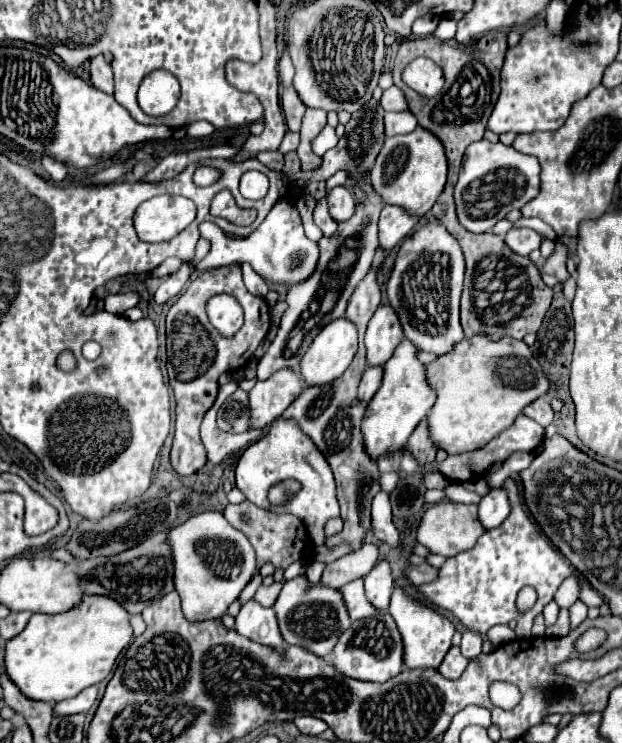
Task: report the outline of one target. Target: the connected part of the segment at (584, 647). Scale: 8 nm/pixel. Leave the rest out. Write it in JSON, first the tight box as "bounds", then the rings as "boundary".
{"bounds":[576,628,606,651],"boundary":[[[590,628],[590,631],[586,631],[580,641],[576,641],[576,649],[578,651],[590,651],[590,649],[596,649],[602,641],[606,640],[606,633],[598,628]]]}

